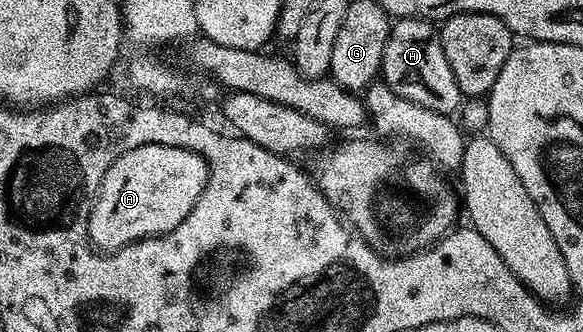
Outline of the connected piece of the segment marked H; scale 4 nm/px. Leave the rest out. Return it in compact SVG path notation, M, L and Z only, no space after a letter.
M405 16L393 23L384 51L382 80L394 90L394 94L402 94L402 98L410 98L410 102L418 102L418 106L426 106L435 112L452 114L462 104L458 82L454 82L454 70L450 70L450 62L446 62L446 50L442 50L437 25L419 16Z

